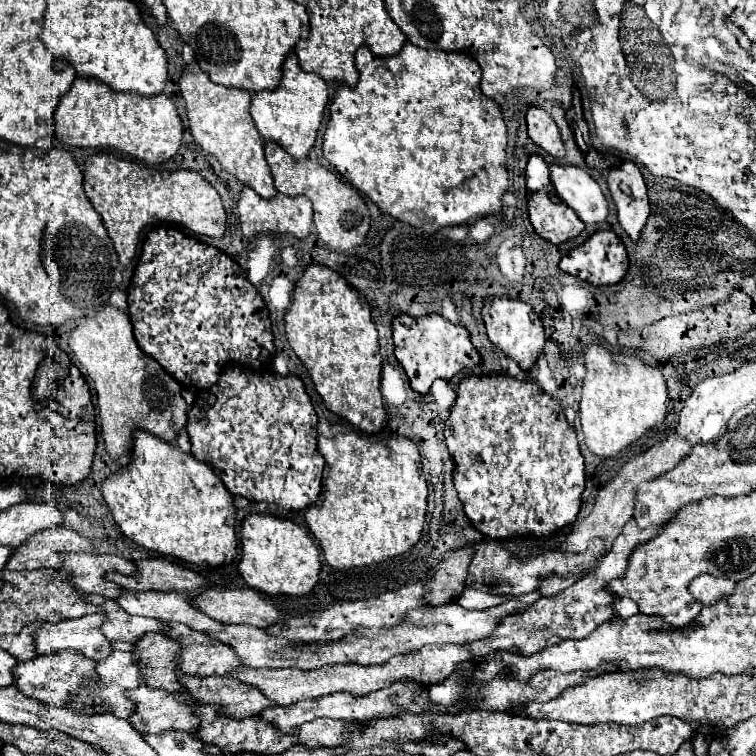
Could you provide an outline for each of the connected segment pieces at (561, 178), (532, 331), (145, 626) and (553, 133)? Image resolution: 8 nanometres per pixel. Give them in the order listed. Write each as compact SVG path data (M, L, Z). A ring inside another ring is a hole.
M551 165L551 183L559 197L579 215L585 225L603 223L609 215L607 199L601 187L583 169L575 165Z
M487 297L483 307L483 321L487 327L487 335L493 345L497 345L507 357L517 361L523 371L529 371L539 355L543 355L545 347L545 331L539 315L531 309L531 305L523 301L513 301L505 297Z
M91 593L91 595L85 595L83 601L93 603L93 605L103 609L107 621L101 625L101 633L109 641L129 641L129 643L133 643L143 633L163 629L161 621L149 619L149 617L139 617L139 615L129 615L113 599L105 599L101 595Z
M531 107L527 111L527 127L529 127L529 137L535 145L545 149L555 159L561 159L565 155L565 145L561 141L559 129L543 109Z

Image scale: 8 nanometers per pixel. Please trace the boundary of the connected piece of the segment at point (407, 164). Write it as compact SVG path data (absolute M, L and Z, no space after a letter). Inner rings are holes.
M405 43L401 53L393 57L375 57L369 53L367 47L357 49L355 53L355 67L359 69L359 83L355 87L345 87L341 85L339 91L335 93L335 99L331 103L331 119L323 135L323 155L325 159L337 169L337 173L349 181L357 191L365 193L383 213L395 217L401 223L413 225L417 229L423 229L425 233L435 233L443 227L455 227L455 225L469 225L479 217L487 217L493 213L499 213L503 207L503 193L507 191L509 183L509 173L507 173L507 127L501 115L499 105L485 97L481 93L481 67L469 57L467 53L447 53L447 51L431 51L431 49L421 49L411 43Z

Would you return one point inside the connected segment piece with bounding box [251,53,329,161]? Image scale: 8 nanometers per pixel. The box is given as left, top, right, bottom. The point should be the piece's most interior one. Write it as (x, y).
(290, 115)

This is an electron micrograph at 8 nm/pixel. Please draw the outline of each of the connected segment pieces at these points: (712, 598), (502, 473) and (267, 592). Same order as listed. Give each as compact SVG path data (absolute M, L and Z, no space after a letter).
M699 575L689 585L689 593L693 593L693 597L703 607L711 607L713 603L721 601L723 597L735 593L735 589L737 589L737 581L721 579L721 577L713 577L713 575Z
M491 375L491 377L467 377L459 383L457 387L457 401L451 407L451 415L445 421L445 441L449 447L449 455L455 463L453 469L453 483L455 489L459 493L459 499L463 503L465 515L471 519L473 527L493 539L515 539L515 537L535 537L535 539L549 539L551 535L555 535L559 529L571 525L577 519L579 507L581 507L581 493L585 487L585 463L583 463L583 455L575 437L575 431L569 427L563 409L559 407L559 403L549 397L541 387L537 387L533 381L517 381L513 377L507 375Z
M251 513L239 527L241 539L241 563L239 573L245 583L263 593L265 597L295 597L307 595L319 581L319 551L309 537L307 529L297 525L295 521L273 517L273 515L259 515Z

